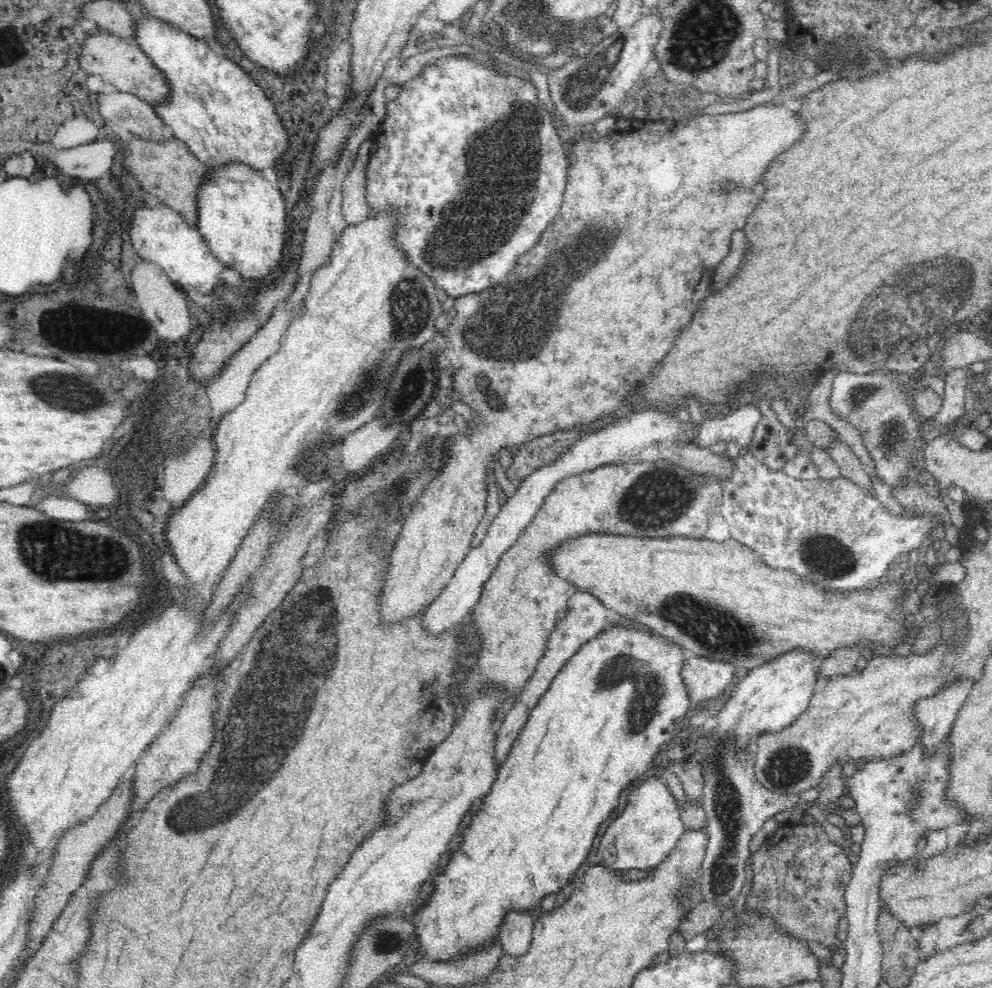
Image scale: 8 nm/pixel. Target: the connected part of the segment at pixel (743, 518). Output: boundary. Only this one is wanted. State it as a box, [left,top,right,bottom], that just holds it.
[720,448,942,592]

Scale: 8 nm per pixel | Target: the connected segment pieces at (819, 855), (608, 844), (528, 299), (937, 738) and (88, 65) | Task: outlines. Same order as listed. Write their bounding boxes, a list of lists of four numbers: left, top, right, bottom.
[[744,824,853,950],[596,777,686,870],[382,101,805,622],[916,677,975,757],[79,29,170,106]]

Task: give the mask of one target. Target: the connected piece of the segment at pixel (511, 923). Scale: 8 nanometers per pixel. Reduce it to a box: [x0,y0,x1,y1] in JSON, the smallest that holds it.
[499,910,534,957]

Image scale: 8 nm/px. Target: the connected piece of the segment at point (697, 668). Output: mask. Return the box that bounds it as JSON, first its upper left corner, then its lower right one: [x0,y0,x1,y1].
[681,651,735,707]

